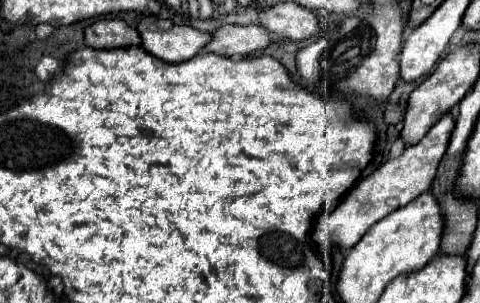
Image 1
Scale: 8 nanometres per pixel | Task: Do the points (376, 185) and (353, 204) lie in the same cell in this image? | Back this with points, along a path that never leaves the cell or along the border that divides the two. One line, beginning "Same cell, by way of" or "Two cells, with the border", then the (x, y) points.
Same cell, by way of (351, 199)

